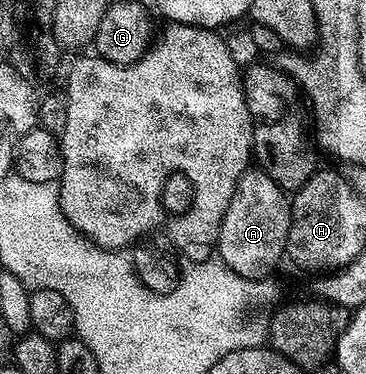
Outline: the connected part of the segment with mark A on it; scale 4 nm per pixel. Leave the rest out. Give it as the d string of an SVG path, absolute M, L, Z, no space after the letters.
M249 168L236 181L234 196L220 221L219 259L243 278L264 280L280 261L285 261L292 207L289 195L259 168Z

